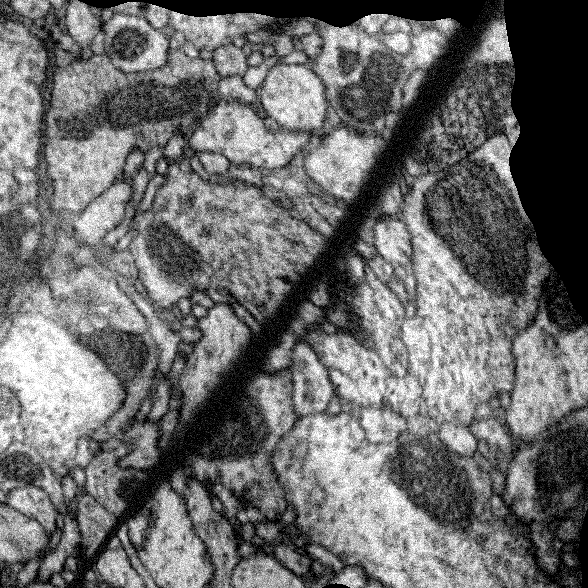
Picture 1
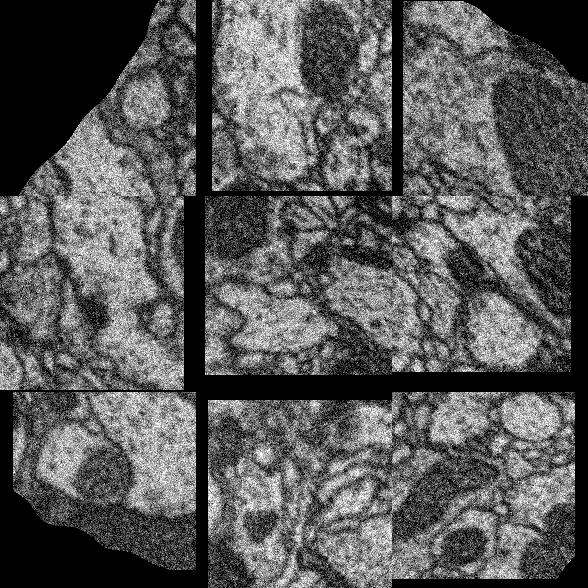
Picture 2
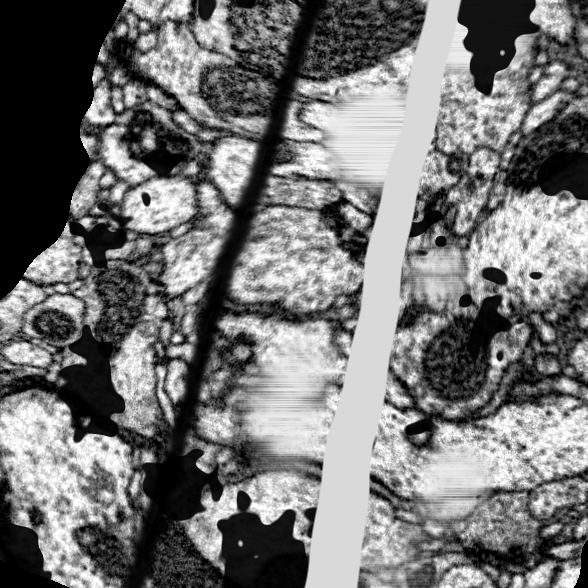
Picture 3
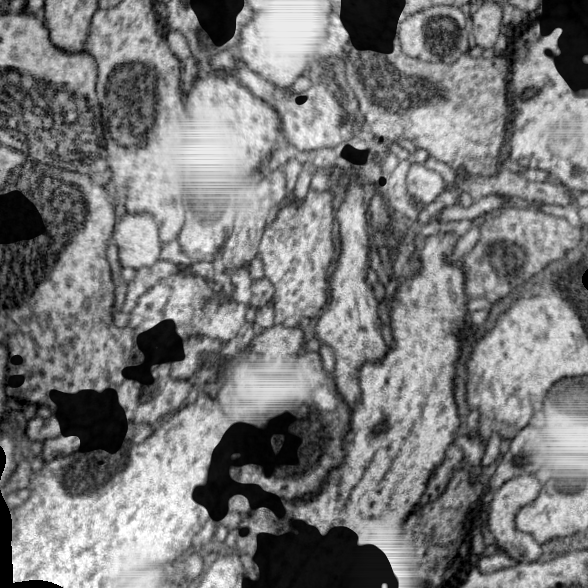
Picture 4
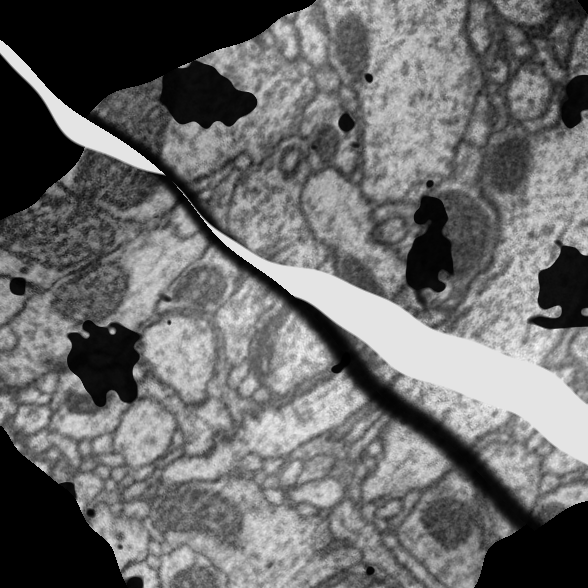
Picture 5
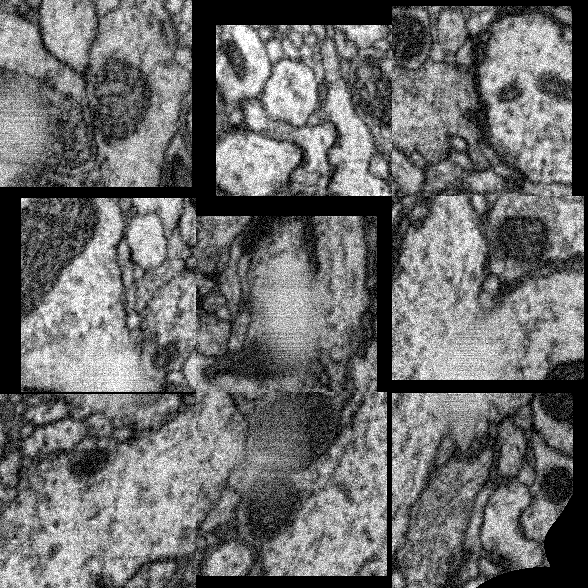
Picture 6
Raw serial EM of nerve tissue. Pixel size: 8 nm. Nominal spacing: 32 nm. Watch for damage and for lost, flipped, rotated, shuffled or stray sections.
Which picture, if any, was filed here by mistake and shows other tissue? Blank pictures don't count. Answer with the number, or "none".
none

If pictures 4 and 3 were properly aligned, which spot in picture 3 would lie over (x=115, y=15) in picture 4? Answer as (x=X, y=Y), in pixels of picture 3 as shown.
(x=161, y=48)

